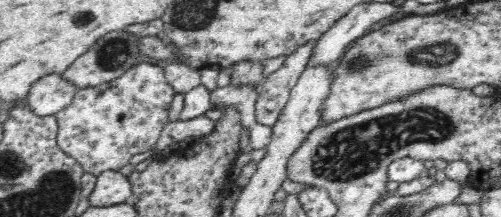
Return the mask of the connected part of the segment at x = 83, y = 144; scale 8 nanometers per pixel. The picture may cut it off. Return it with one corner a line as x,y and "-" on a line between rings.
139,63
111,82
78,90
69,107
55,115
57,144
81,164
84,173
97,177
103,171
117,171
133,155
146,153
157,143
163,126
170,122
169,107
175,97
159,64

